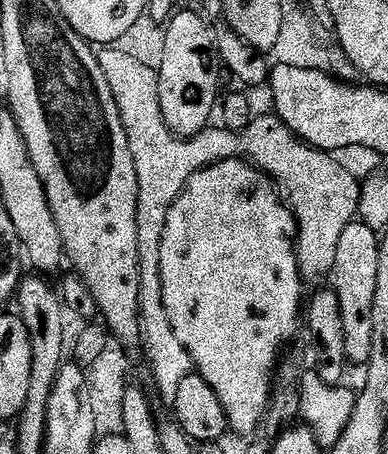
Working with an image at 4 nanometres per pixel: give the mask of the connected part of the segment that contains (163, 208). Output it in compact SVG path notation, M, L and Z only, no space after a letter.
M106 45L97 52L100 69L104 69L104 77L108 77L108 85L112 89L112 97L116 97L116 105L120 109L120 117L124 121L124 129L128 133L128 145L132 149L132 161L136 165L138 178L138 244L140 245L140 305L138 310L142 317L142 337L146 355L150 358L150 375L158 386L160 394L166 401L172 401L180 390L180 381L188 377L194 370L194 362L190 359L188 349L180 345L180 337L172 333L172 321L168 321L168 313L162 300L162 278L160 277L160 245L164 237L164 225L168 221L168 213L176 201L176 197L186 187L186 182L205 167L219 163L225 159L241 159L245 157L258 170L266 172L275 184L284 192L288 206L294 212L294 220L298 222L296 246L298 249L298 267L302 271L303 280L322 279L331 274L336 261L336 245L340 245L340 233L355 222L358 215L358 202L361 197L360 181L341 167L329 151L317 151L309 147L303 139L297 139L279 119L277 114L259 114L242 131L228 131L221 125L211 125L198 135L179 137L171 131L164 121L164 113L160 109L160 93L158 92L158 72L132 57L131 54L120 53L111 45Z

